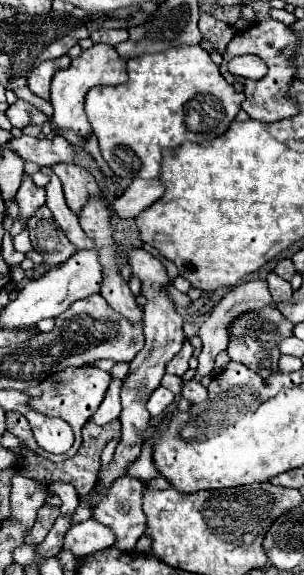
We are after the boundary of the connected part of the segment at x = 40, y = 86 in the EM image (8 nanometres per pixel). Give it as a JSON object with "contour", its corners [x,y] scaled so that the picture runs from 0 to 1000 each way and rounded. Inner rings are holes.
{"contour":[[[211,96],[184,106],[151,106],[138,113],[125,113],[99,130],[92,130],[92,155],[138,169],[138,172],[164,172],[164,141],[171,141],[171,130],[191,123],[191,120],[217,120],[230,113],[230,103]]]}

